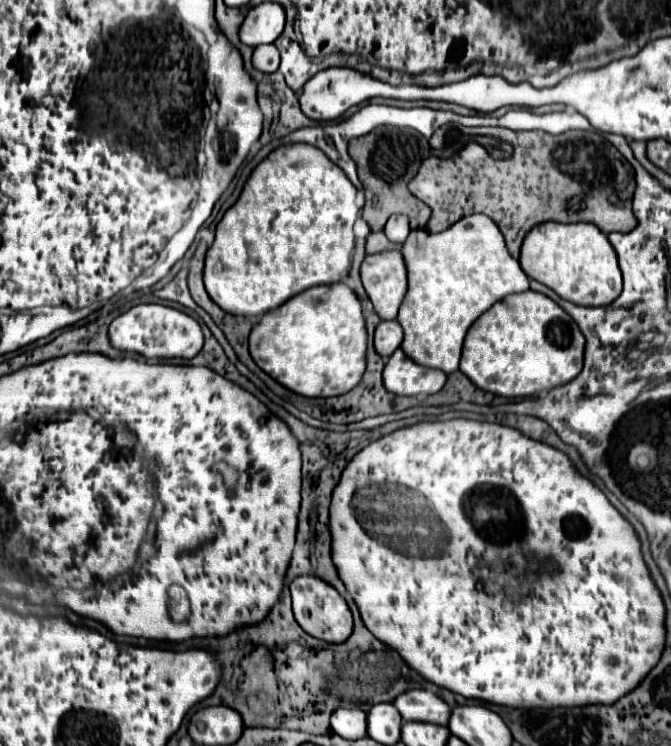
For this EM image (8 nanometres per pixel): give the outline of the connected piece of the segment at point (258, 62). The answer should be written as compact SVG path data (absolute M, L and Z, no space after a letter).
M265 44L265 46L255 48L253 68L263 74L271 74L279 68L279 50L275 48L275 44Z

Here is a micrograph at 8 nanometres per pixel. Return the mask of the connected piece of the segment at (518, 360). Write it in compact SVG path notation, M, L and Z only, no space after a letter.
M527 290L505 296L469 328L459 370L485 392L527 398L571 382L583 370L583 354L585 336L573 318L549 296Z

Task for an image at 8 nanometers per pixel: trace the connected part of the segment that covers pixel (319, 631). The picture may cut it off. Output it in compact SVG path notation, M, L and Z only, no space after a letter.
M315 574L297 576L291 582L291 596L293 596L295 620L313 638L339 644L339 642L345 642L349 638L349 634L353 632L353 614L345 602L345 598L323 578L315 576Z

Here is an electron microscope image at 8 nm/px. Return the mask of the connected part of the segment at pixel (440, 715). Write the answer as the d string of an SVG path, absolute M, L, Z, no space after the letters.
M407 690L393 700L393 706L399 710L403 720L419 720L445 726L449 720L449 706L427 690Z

